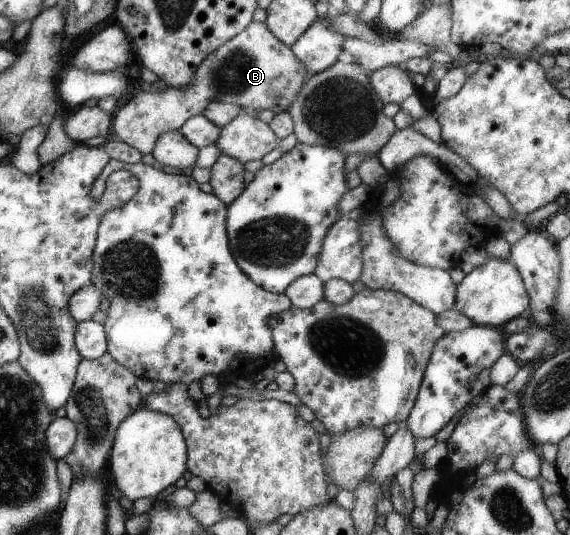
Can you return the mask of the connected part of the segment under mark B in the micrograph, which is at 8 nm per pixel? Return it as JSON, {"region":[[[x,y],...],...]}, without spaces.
{"region":[[[252,20],[241,32],[208,52],[186,85],[152,91],[135,87],[112,114],[111,130],[142,155],[149,154],[159,135],[178,130],[188,118],[201,115],[209,103],[231,103],[251,113],[286,111],[309,76],[289,45],[277,39],[265,22]]]}

